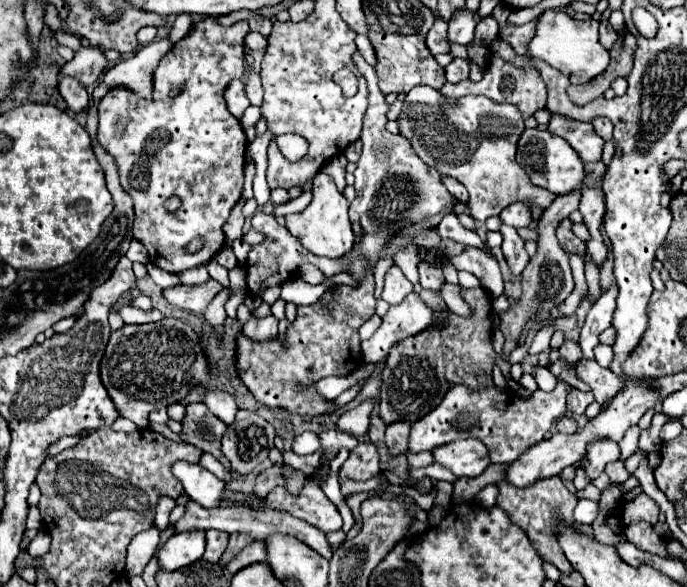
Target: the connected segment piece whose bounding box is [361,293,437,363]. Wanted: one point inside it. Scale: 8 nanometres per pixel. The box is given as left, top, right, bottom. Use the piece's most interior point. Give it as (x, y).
(409, 317)

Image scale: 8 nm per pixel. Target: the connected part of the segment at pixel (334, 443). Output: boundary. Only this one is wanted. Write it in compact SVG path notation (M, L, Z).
M325 431L319 435L321 437L321 451L325 449L353 449L357 445L357 439L353 435L347 435L343 431Z

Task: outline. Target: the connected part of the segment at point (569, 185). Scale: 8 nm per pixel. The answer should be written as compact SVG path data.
M525 129L519 145L517 145L517 163L525 169L529 179L537 187L547 187L555 195L565 195L577 187L583 185L585 171L583 171L583 161L575 151L571 151L571 145L549 131L539 131L539 129Z

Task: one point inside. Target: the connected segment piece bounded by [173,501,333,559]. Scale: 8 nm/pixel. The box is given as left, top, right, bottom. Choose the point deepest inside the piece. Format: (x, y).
(261, 524)

